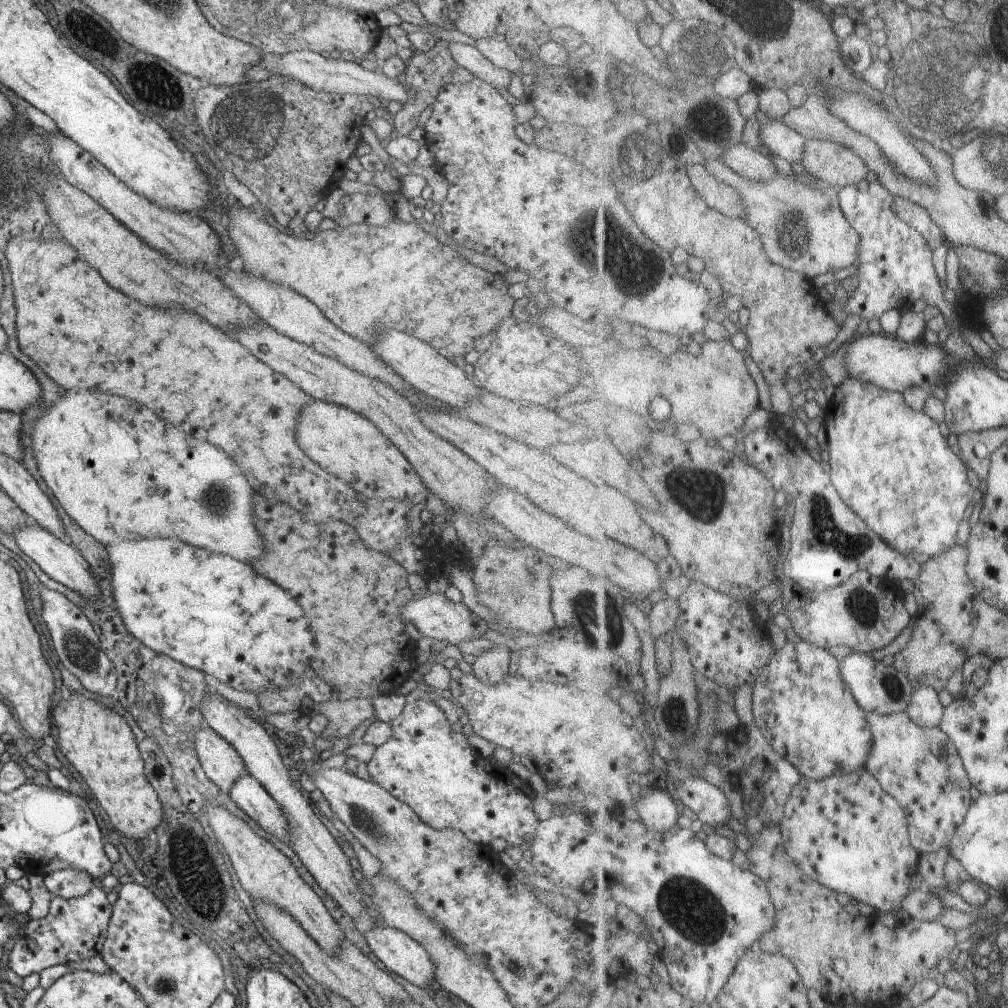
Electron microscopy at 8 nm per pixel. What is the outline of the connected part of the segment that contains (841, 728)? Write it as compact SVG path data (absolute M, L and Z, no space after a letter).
M810 641L787 643L760 675L755 690L757 725L772 739L778 752L801 768L810 780L826 780L838 774L854 774L868 769L876 748L874 726L869 712L860 704L850 683L842 672L843 660L838 660L828 649Z

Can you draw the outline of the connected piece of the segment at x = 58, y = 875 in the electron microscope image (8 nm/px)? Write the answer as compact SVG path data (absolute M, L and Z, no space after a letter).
M62 869L43 875L46 888L56 897L66 900L82 898L94 888L93 877L86 871Z

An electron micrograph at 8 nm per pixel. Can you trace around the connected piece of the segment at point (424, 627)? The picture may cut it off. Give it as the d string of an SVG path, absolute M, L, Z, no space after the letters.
M429 593L422 598L410 599L410 602L402 608L402 616L406 622L412 622L424 637L454 644L454 646L458 646L460 642L482 638L489 628L482 618L470 611L466 604L448 600L445 593Z

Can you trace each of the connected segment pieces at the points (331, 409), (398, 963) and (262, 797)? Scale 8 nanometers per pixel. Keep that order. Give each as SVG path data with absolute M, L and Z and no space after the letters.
M313 399L300 414L296 442L322 469L347 482L365 499L411 499L413 505L427 499L421 478L402 452L366 417L349 408Z
M387 926L370 928L366 942L388 970L426 989L436 979L436 966L427 950L405 932Z
M252 775L240 776L230 788L231 799L264 831L280 842L290 845L288 818L284 816L278 802Z

